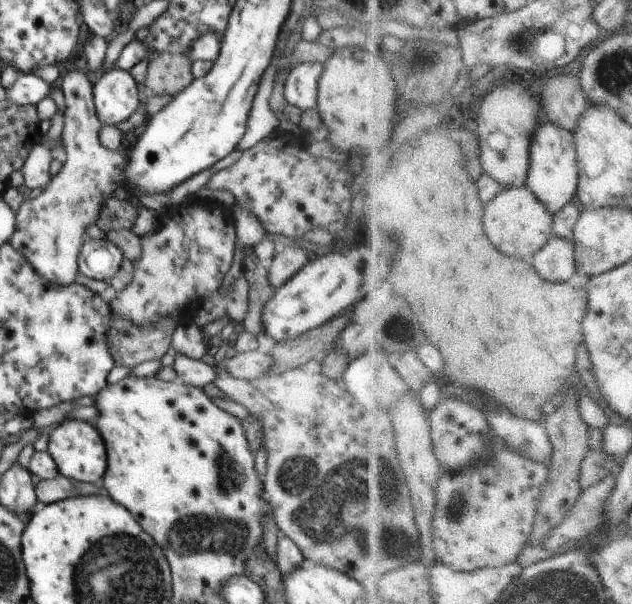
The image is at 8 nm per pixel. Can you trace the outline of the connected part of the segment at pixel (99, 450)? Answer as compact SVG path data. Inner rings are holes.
M68 418L50 433L47 452L56 462L59 473L79 482L96 483L104 477L107 451L98 428L90 422Z

